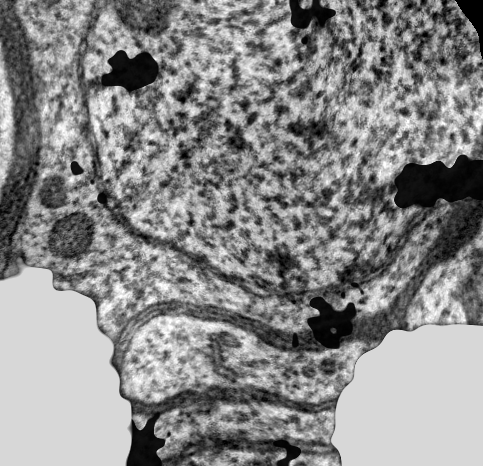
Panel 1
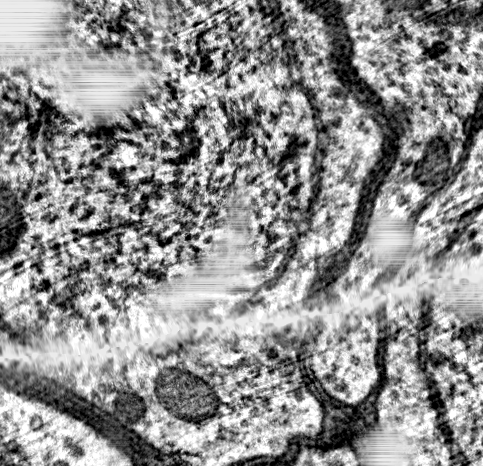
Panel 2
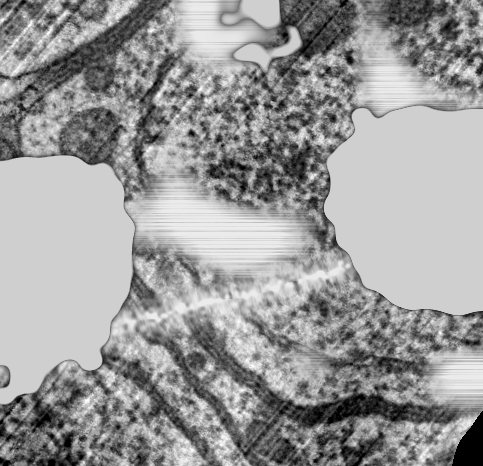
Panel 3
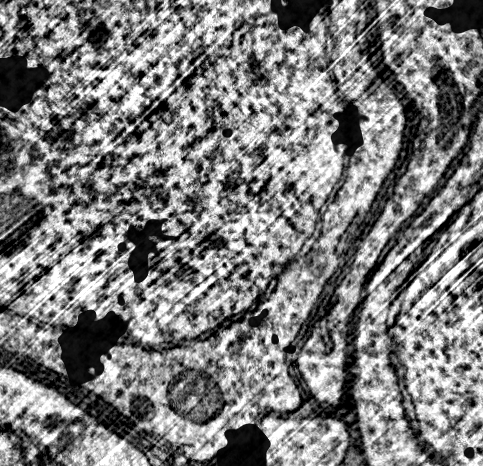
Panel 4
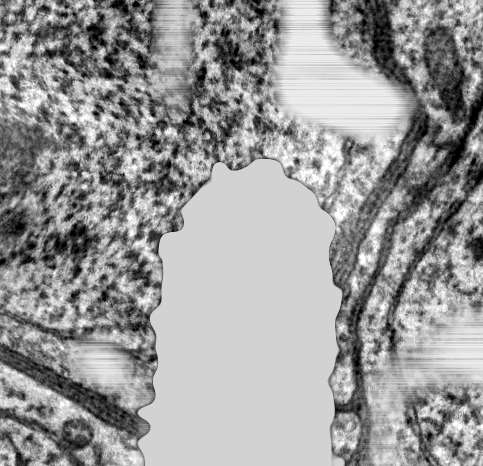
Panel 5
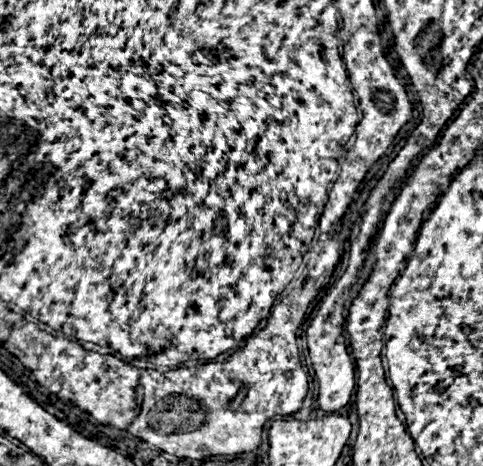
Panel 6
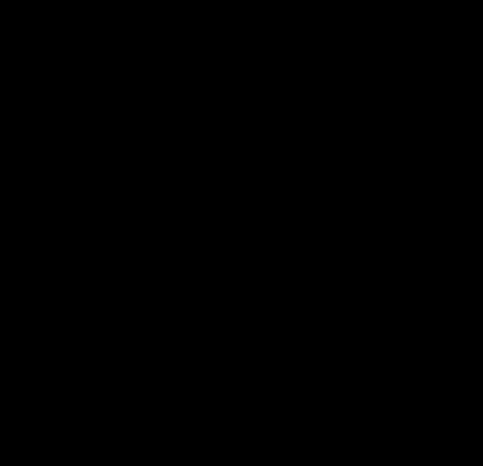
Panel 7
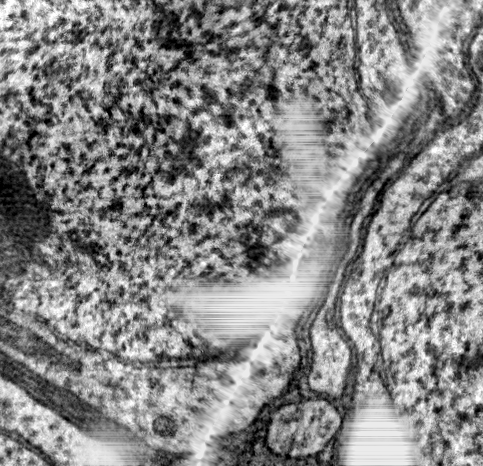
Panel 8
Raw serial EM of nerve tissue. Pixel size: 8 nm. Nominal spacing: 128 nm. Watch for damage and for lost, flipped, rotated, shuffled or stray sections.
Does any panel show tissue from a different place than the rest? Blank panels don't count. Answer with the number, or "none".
none

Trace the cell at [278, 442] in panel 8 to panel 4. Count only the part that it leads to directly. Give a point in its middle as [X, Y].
[298, 455]

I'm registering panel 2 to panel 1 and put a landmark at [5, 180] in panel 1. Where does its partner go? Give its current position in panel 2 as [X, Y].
[93, 444]

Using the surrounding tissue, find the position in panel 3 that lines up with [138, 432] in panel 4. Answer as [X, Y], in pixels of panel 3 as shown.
[68, 73]

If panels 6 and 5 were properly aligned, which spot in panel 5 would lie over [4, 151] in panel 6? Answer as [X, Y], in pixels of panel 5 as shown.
[8, 161]

